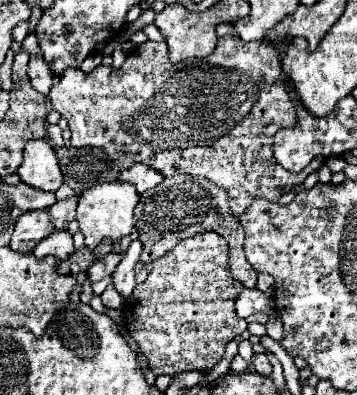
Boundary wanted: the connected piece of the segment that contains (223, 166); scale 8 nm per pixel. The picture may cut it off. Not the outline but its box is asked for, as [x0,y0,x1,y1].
[50,36,324,218]

